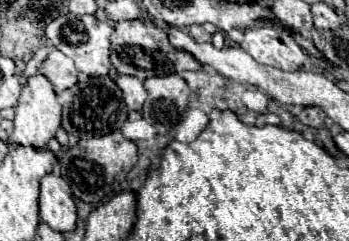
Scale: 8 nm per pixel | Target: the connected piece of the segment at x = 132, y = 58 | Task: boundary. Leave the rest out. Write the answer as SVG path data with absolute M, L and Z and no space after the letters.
M142 19L118 21L114 25L112 57L110 59L112 59L112 65L116 67L118 73L134 75L138 79L146 79L152 75L172 75L172 73L202 69L202 63L194 55L172 47L172 43L168 43L168 35L162 29L158 29L156 25L146 23Z

